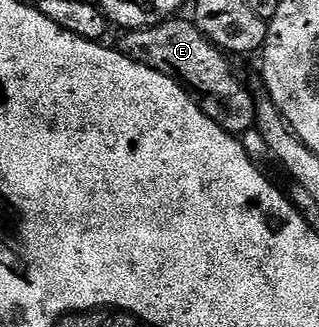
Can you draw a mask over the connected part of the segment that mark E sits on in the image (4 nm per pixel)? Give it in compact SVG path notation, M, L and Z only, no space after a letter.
M192 19L164 20L150 28L135 28L124 33L123 51L135 62L171 78L195 97L199 110L211 118L224 132L236 133L237 128L252 129L256 125L258 101L249 88L233 73L234 61L207 39Z

